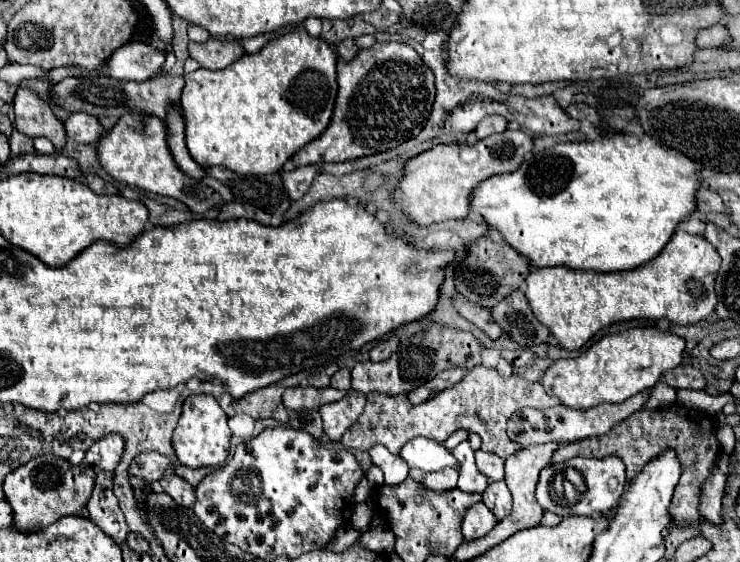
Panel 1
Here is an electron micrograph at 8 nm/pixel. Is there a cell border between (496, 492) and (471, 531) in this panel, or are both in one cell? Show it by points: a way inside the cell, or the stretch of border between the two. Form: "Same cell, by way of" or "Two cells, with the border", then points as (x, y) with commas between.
Two cells, with the border (482, 502), (492, 511), (492, 514), (495, 514), (496, 520), (498, 520)

